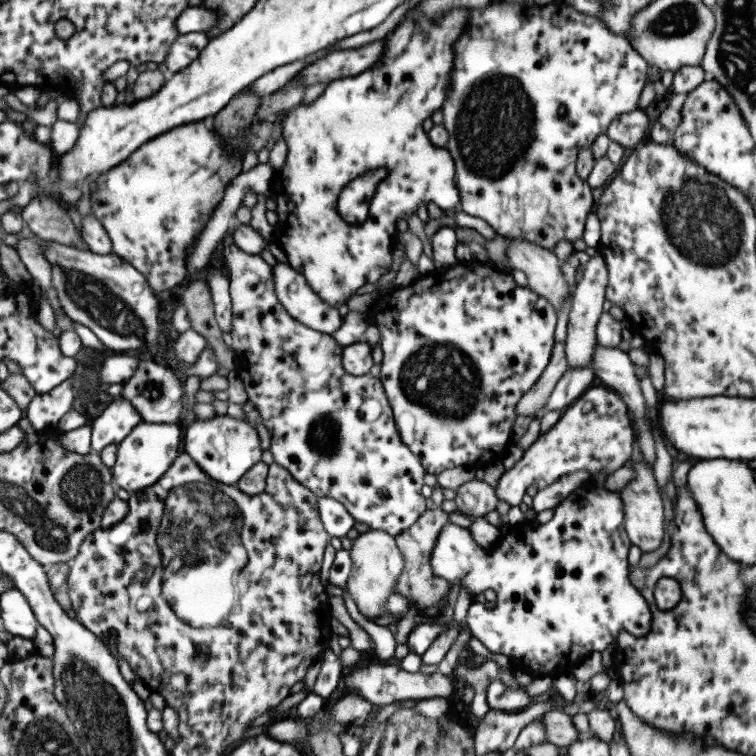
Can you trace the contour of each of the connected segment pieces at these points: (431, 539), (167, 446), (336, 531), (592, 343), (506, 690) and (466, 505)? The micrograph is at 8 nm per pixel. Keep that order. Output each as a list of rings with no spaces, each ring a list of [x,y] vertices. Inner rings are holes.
[[[441,508],[426,509],[410,528],[395,536],[395,543],[404,557],[404,570],[398,576],[393,592],[409,598],[411,607],[418,610],[426,610],[440,604],[451,592],[453,584],[445,578],[436,576],[432,571],[431,562],[438,535],[448,523],[448,512]]]
[[[138,424],[118,444],[116,464],[112,468],[114,485],[117,489],[124,489],[129,494],[141,492],[156,484],[161,476],[172,467],[174,460],[179,456],[183,445],[184,429],[181,424]]]
[[[328,496],[320,497],[318,510],[324,530],[331,537],[342,538],[350,535],[356,520],[342,503]]]
[[[601,252],[589,257],[584,265],[584,271],[580,282],[575,284],[573,292],[570,294],[572,299],[571,309],[568,317],[567,337],[565,339],[566,356],[569,364],[568,369],[574,367],[590,367],[591,360],[597,342],[597,324],[600,315],[603,313],[602,303],[608,286],[608,269],[601,255]]]
[[[495,680],[486,690],[486,700],[488,700],[489,708],[519,712],[532,705],[533,698],[523,688],[512,689],[504,685],[502,681]]]
[[[472,480],[456,490],[457,511],[468,516],[484,517],[496,509],[495,489],[486,482]]]

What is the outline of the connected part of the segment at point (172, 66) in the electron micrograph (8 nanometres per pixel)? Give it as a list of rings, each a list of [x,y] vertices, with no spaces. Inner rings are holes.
[[[203,32],[179,35],[179,38],[170,46],[164,64],[173,73],[184,70],[195,58],[199,57],[200,51],[207,45],[207,41],[207,34]]]

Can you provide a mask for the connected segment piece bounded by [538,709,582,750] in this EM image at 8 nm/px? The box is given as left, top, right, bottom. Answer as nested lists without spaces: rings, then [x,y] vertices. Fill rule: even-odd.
[[[552,709],[541,714],[545,726],[545,740],[565,750],[576,739],[582,739],[573,723],[573,718],[560,709]]]

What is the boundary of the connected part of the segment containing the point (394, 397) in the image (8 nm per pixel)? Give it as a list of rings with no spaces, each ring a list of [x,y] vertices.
[[[474,258],[469,262],[454,262],[442,267],[433,266],[429,271],[414,276],[412,284],[406,284],[402,290],[380,294],[371,310],[372,324],[378,326],[381,332],[380,346],[383,350],[379,379],[382,381],[387,399],[393,410],[393,418],[398,428],[402,443],[420,460],[422,468],[428,474],[437,475],[443,470],[455,467],[487,466],[499,462],[506,456],[511,445],[510,433],[517,419],[517,402],[528,392],[545,368],[548,366],[554,341],[554,329],[557,314],[555,308],[543,296],[536,294],[530,287],[516,285],[510,270],[504,270],[498,263],[480,263]]]

